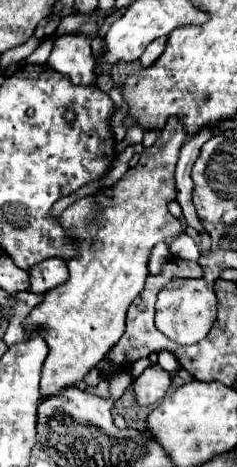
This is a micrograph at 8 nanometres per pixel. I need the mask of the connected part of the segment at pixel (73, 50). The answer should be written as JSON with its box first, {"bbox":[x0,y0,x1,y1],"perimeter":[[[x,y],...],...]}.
{"bbox":[48,33,98,87],"perimeter":[[[82,33],[58,37],[48,57],[48,65],[66,75],[74,85],[98,87],[98,77],[94,71],[96,59],[90,49],[90,37]]]}

